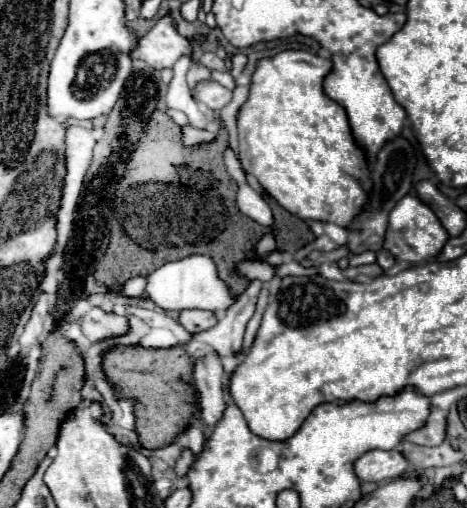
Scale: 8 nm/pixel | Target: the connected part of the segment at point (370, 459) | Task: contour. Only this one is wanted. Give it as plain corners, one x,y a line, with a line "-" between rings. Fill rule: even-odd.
373,449
355,461
357,477
361,481
373,481
373,483
401,477
407,471
407,467
409,463
399,449
391,449
391,451

